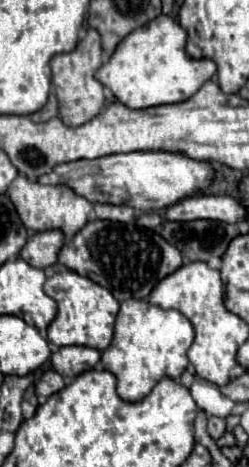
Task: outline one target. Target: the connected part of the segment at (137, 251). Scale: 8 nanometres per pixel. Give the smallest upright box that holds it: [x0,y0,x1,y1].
[59,221,183,303]

